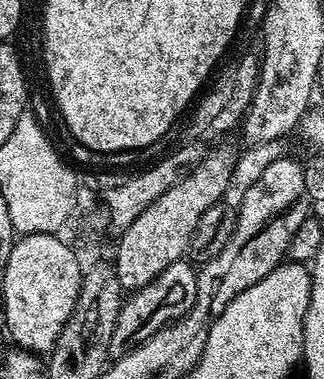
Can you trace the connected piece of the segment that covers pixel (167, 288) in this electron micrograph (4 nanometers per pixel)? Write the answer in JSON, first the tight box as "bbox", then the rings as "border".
{"bbox":[111,261,197,349],"border":[[[178,261],[167,265],[167,269],[159,273],[159,277],[132,292],[122,302],[121,312],[115,321],[115,333],[111,333],[111,348],[132,349],[146,343],[159,329],[176,319],[182,319],[193,308],[196,292],[197,271],[192,262]]]}

